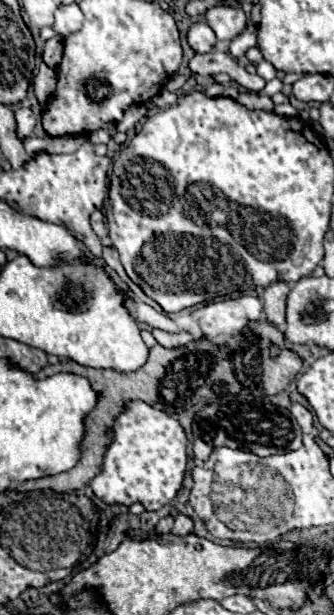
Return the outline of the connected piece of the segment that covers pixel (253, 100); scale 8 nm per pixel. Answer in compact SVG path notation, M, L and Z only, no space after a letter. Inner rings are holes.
M240 94L236 100L242 106L246 106L248 110L266 110L266 112L270 112L274 108L270 96L262 96L262 94Z

